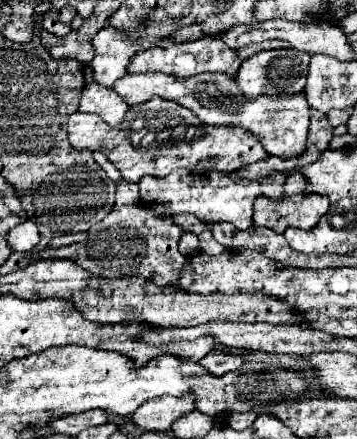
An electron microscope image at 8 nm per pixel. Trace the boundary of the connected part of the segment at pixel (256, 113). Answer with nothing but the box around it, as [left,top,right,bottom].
[113,72,309,158]

